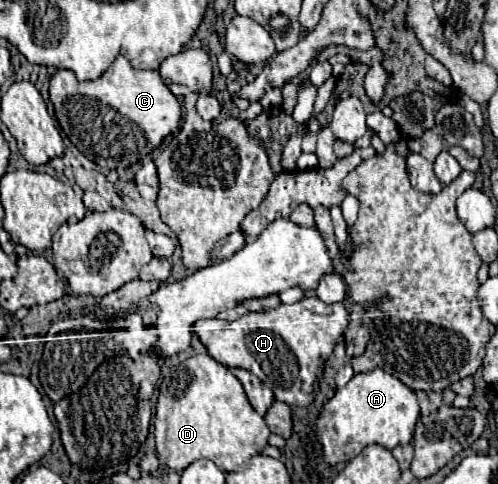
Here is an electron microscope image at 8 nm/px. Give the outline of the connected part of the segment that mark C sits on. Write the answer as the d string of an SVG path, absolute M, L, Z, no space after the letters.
M118 57L110 69L94 81L80 83L72 71L58 71L50 79L50 101L56 119L72 145L90 161L106 169L126 169L138 163L156 149L164 137L178 131L182 119L182 105L164 85L160 73L138 71L126 57Z

